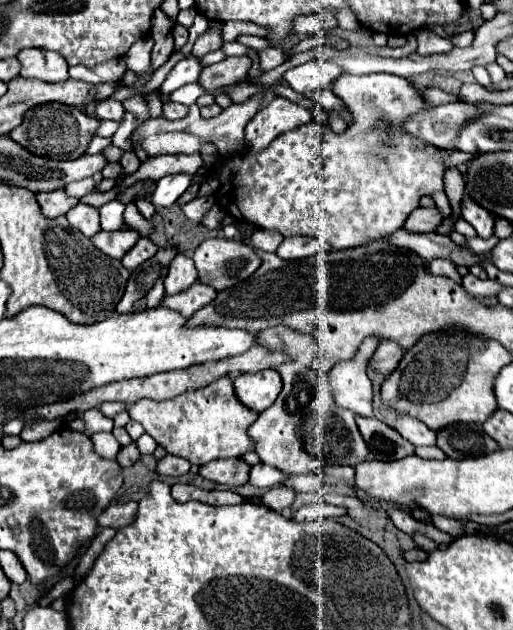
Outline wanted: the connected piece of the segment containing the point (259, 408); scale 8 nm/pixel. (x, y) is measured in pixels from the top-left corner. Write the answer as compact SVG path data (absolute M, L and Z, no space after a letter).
M271 368L253 374L239 374L233 384L237 398L255 412L263 412L265 408L269 408L281 392L281 376Z

